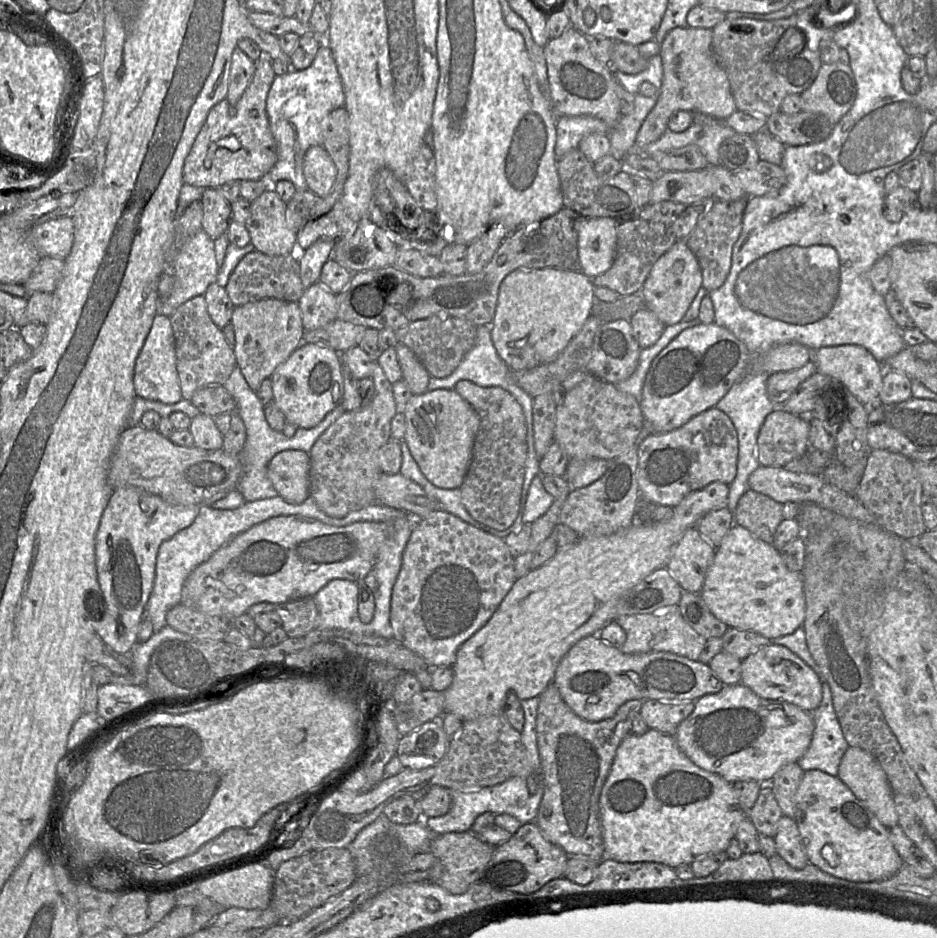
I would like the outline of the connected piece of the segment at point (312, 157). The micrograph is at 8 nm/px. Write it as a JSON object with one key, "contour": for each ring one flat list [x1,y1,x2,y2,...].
{"contour":[[322,146,310,147,303,159,307,187,314,194,327,196,336,180,336,166]]}

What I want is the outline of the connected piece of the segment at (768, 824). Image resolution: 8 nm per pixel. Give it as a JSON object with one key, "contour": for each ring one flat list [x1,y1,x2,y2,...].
{"contour":[[772,780,762,785,758,798,747,818,754,824,759,834,774,837,782,810,772,790]]}

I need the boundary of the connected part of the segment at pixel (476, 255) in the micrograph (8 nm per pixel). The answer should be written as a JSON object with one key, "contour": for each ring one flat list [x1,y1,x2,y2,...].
{"contour":[[501,223,492,224,485,233,476,238,466,253,466,273,480,272,492,259,502,241,509,232]]}

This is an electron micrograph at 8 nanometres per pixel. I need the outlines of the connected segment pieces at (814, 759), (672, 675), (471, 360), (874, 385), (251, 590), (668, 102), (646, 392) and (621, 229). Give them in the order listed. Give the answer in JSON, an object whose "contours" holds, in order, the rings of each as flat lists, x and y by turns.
{"contours":[[[825,682,822,684,822,700,811,714,815,725,812,741,797,763,804,771,818,769,837,776,842,757,850,745,843,735,830,688]],[[592,635,580,639,564,655,556,669,553,682,569,708,580,718,590,722,613,717,619,707,629,700,696,701,704,695,718,693,724,687,709,664,669,652,625,654,621,649]],[[477,326,476,342,473,348,461,361,459,366,452,374,445,378,430,377,426,391,431,392,437,389,454,389,456,383,462,380,473,382,474,384,480,387,500,387,508,391,522,407,527,430,528,428,533,428,533,398,530,397,519,386,517,386,513,381,510,369,508,368,506,363,499,357,493,345,490,326]],[[850,344,822,347,813,352,812,360,819,373,831,377,832,382,840,384,864,405,871,407,878,402,886,370,883,364,864,347]],[[300,515,270,518,233,537,193,570,183,584,181,603,211,616,234,620,257,603,280,605,313,598,332,580,363,580,390,533,390,522,337,527]],[[677,27,665,36,660,55,663,64,661,94,645,118,636,137,636,149,644,149,668,129,669,118,677,111,699,112,726,119,737,110,728,77,712,52,712,29]],[[715,322,690,327,677,335,653,360,639,400,652,433,666,433,715,407,731,387,755,370,754,355,730,330]],[[631,218,620,221,617,226,616,255,612,266,592,279,595,287,607,287,620,296,641,292,643,284,655,262,676,242,671,225,663,222]]]}

